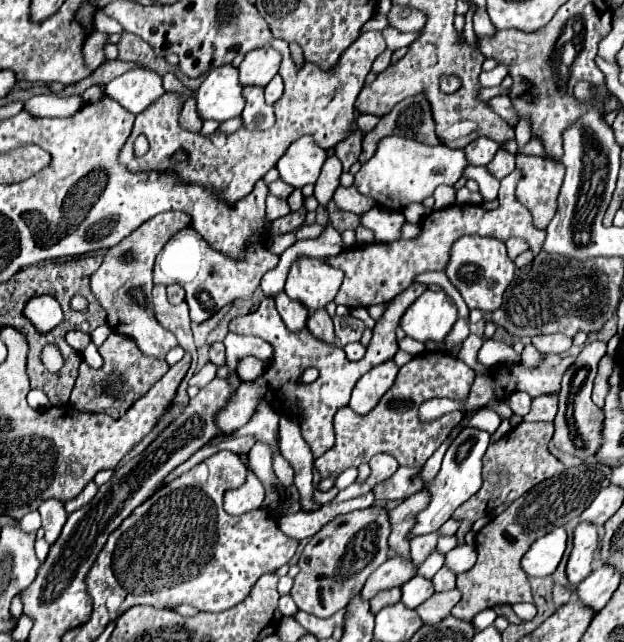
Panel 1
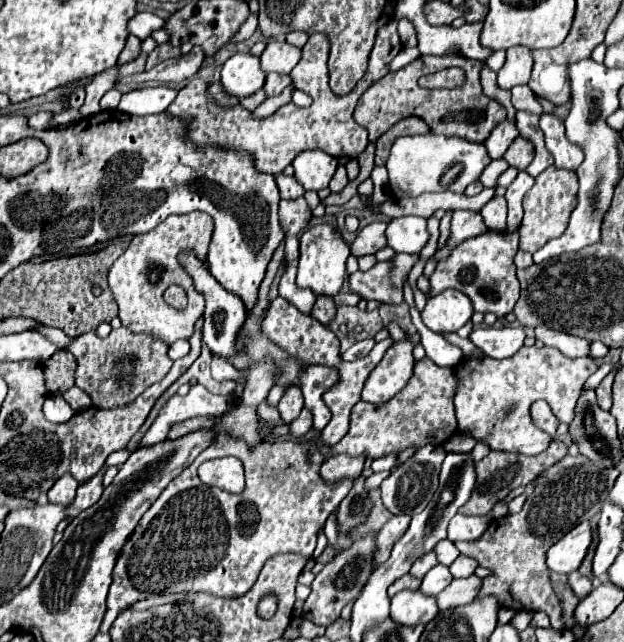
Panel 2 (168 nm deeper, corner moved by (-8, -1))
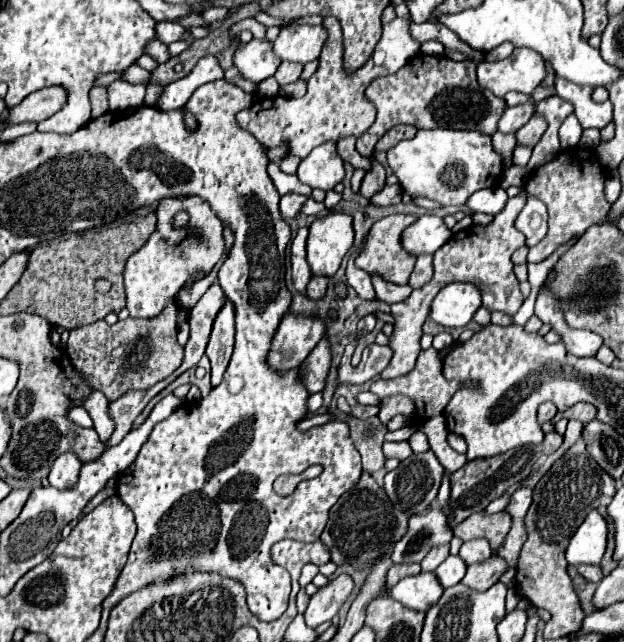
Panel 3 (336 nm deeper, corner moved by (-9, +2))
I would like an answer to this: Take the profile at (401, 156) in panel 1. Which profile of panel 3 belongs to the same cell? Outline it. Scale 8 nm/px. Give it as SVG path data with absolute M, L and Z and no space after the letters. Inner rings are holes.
M418 130L410 140L388 150L388 166L410 196L424 196L442 206L462 206L476 190L496 186L502 176L500 156L492 150L492 140L476 130Z

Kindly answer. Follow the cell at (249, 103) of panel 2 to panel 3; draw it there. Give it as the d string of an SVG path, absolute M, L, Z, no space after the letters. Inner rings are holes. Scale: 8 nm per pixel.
M266 78L266 80L262 80L260 84L258 84L258 88L256 88L256 98L260 98L260 96L266 96L266 98L270 98L270 96L276 96L280 92L280 86L278 86L278 82L274 80L274 78Z

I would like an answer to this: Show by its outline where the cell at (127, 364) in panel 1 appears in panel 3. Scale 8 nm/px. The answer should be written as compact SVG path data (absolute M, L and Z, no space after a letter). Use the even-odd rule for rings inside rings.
M172 302L152 320L126 318L112 326L100 320L90 326L74 328L70 332L66 352L92 390L102 392L108 400L116 400L130 390L148 390L182 364L184 354L182 346L176 342L176 332L176 304Z

